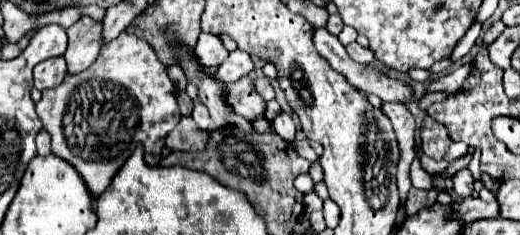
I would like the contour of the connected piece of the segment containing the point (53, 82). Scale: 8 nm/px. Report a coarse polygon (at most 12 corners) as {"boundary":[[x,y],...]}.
{"boundary":[[64,57],[34,67],[38,91],[58,87],[66,77]]}

